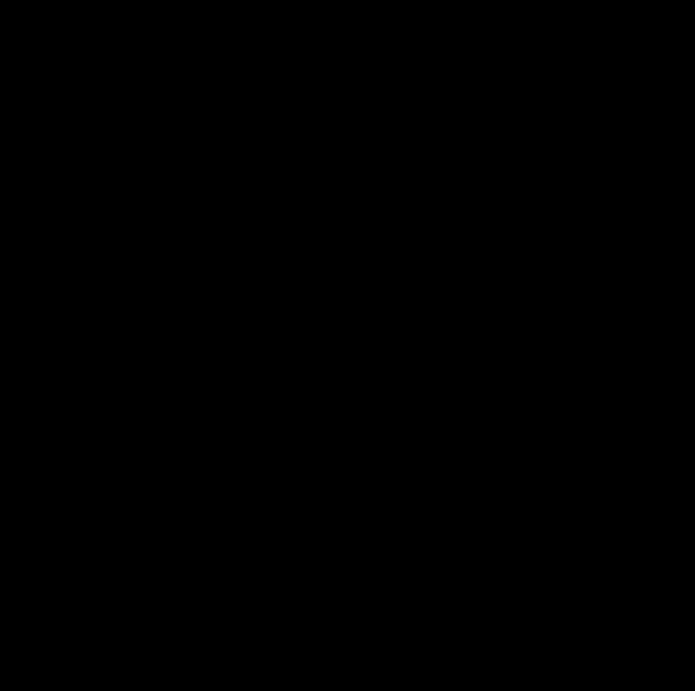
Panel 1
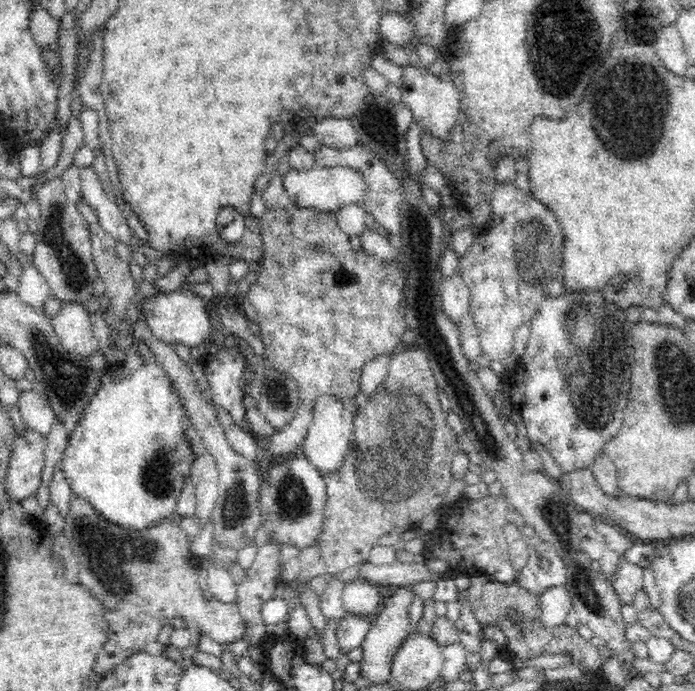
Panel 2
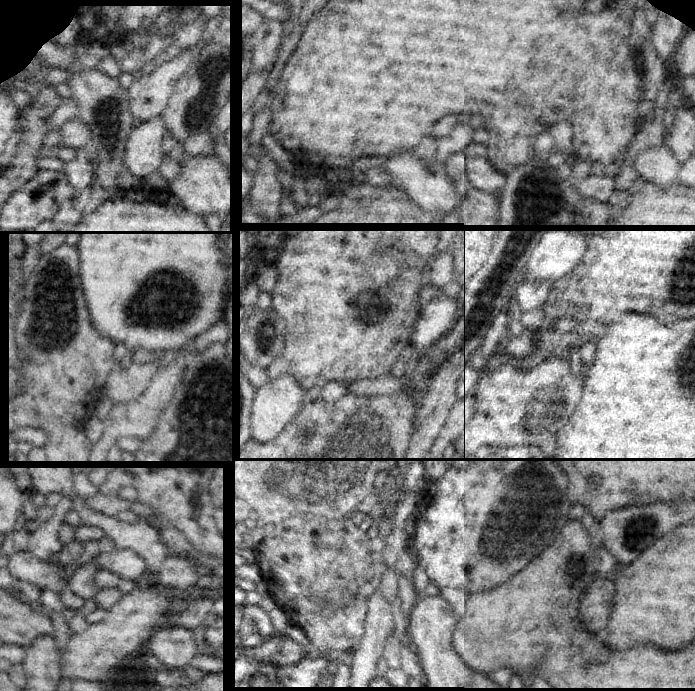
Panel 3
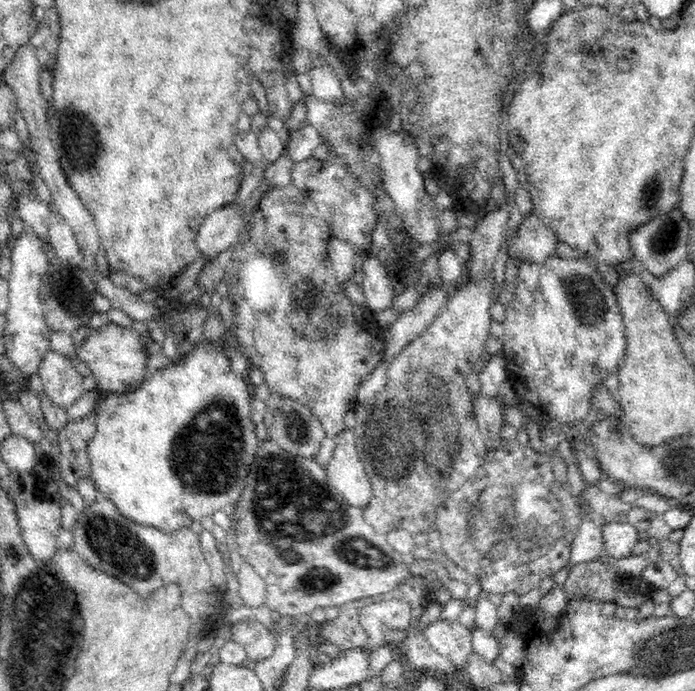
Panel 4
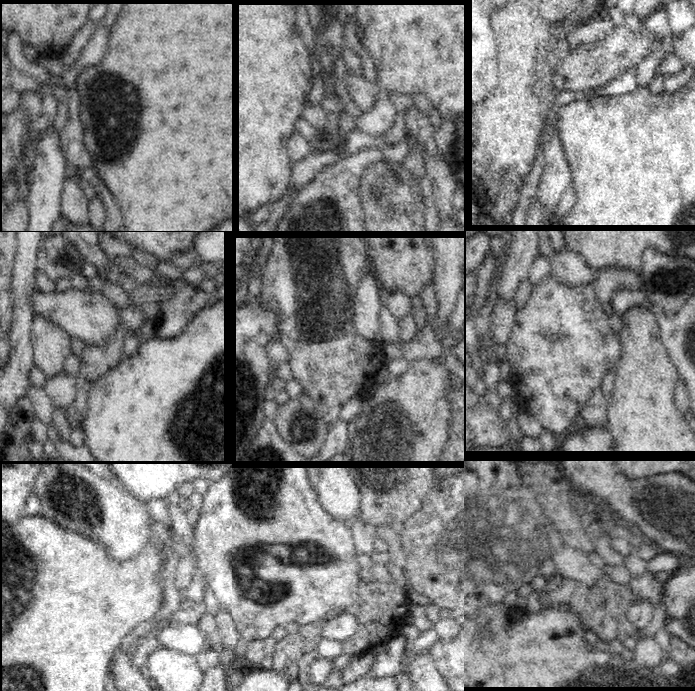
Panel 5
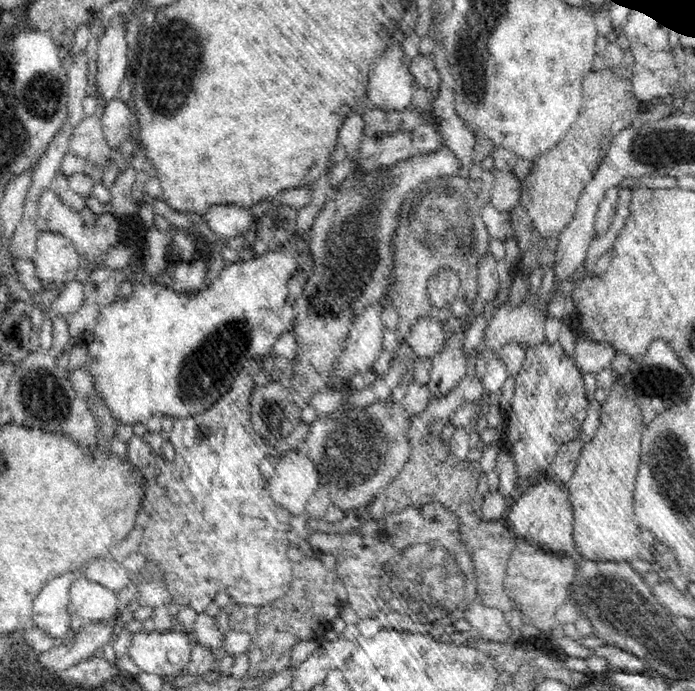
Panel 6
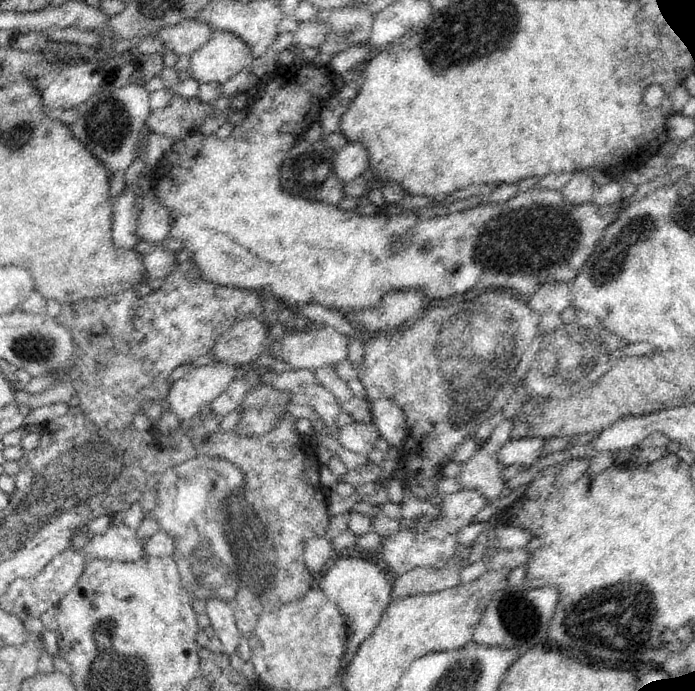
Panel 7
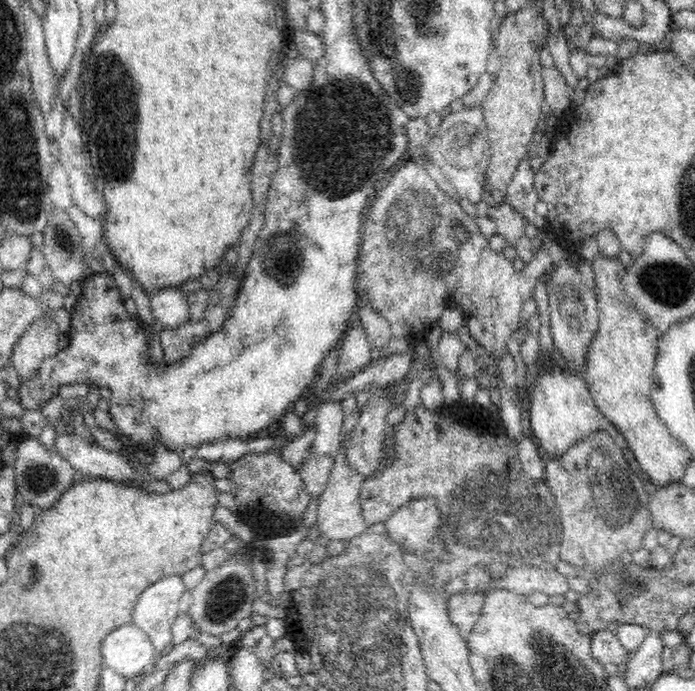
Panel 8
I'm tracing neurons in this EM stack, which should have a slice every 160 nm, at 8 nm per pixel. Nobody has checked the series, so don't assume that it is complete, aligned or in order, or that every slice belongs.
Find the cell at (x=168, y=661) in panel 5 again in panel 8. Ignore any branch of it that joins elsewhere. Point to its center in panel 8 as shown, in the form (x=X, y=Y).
(x=127, y=650)

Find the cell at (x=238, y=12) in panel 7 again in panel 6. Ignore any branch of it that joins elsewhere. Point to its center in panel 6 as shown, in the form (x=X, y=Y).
(x=92, y=242)

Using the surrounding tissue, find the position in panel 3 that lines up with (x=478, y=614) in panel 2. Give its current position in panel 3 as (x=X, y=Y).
(x=270, y=622)

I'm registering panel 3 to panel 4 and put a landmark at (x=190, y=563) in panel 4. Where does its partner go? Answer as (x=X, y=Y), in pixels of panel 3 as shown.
(x=91, y=358)

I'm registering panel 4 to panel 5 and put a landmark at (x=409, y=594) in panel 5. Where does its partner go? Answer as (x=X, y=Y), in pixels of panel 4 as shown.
(x=446, y=581)

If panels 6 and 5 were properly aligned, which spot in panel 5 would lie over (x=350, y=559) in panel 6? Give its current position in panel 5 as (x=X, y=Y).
(x=411, y=555)

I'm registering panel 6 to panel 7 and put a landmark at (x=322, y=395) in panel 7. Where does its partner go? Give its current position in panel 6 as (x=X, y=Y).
(x=386, y=400)

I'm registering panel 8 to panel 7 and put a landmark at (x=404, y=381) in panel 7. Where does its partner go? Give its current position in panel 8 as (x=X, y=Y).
(x=408, y=269)

